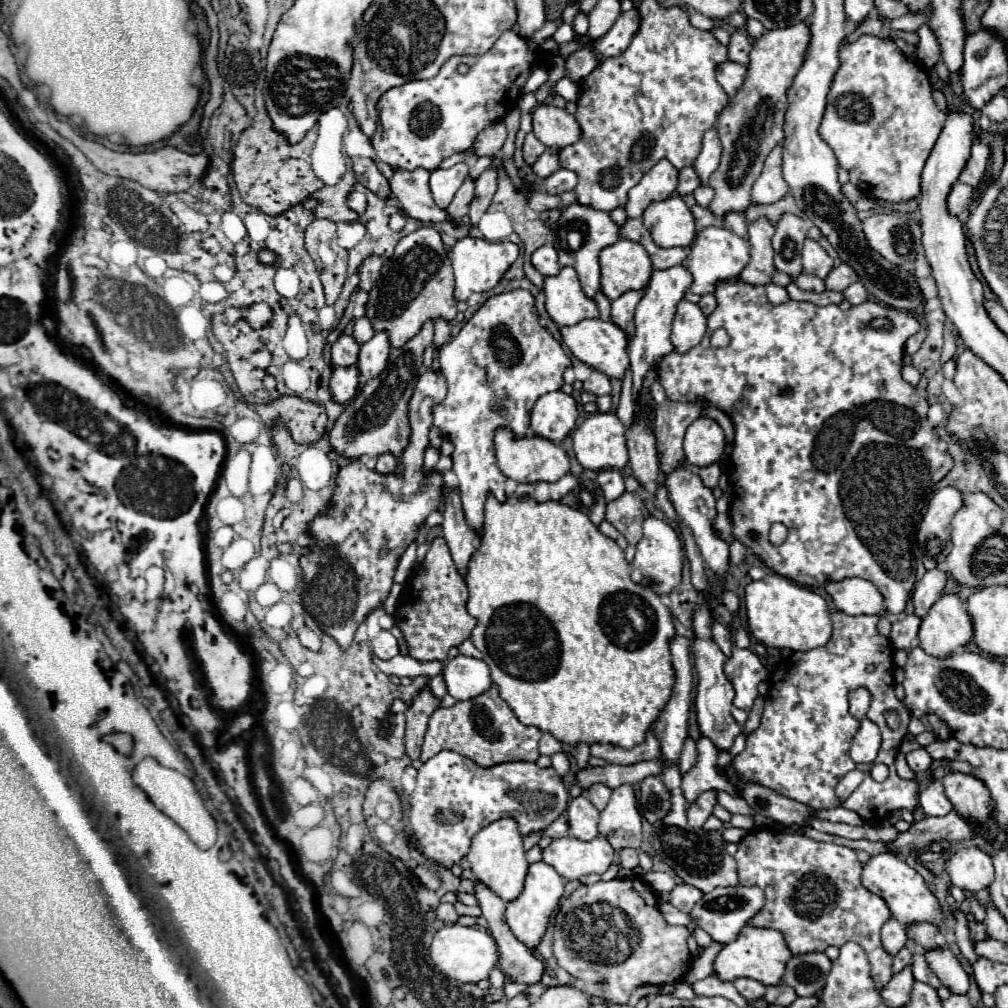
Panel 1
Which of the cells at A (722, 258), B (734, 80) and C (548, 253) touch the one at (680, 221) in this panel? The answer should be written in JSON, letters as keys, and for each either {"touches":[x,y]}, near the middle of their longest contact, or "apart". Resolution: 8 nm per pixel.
{"A":{"touches":[693,241]},"B":"apart","C":"apart"}

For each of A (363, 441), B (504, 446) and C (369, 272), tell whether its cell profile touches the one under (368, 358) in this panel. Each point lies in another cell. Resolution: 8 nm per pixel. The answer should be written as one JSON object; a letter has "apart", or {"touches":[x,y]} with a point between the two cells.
{"A":{"touches":[383,368]},"B":"apart","C":"apart"}

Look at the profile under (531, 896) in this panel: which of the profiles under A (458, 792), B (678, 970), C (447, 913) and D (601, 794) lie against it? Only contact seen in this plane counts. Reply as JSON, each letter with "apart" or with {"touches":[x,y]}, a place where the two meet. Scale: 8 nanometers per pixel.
{"A":"apart","B":{"touches":[556,909]},"C":"apart","D":"apart"}

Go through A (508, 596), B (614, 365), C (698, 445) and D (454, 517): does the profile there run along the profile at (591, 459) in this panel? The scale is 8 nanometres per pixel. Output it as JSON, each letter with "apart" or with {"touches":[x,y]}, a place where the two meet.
{"A":"apart","B":"apart","C":"apart","D":"apart"}

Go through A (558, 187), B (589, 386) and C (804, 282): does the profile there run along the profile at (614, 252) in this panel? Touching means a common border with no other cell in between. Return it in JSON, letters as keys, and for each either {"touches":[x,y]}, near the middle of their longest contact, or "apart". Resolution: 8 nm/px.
{"A":"apart","B":"apart","C":"apart"}

